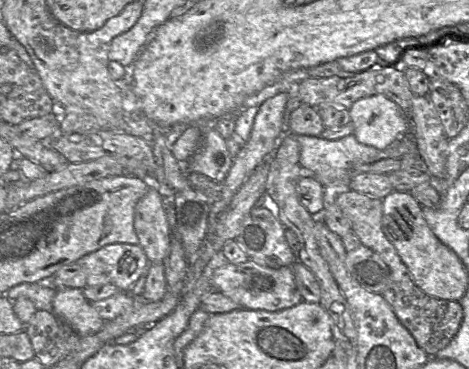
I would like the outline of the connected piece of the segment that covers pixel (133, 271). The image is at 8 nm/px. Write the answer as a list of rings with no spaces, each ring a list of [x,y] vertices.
[[[125,243],[110,244],[80,258],[76,264],[80,265],[86,275],[86,287],[111,284],[120,292],[128,292],[149,268],[149,260],[139,245]]]

